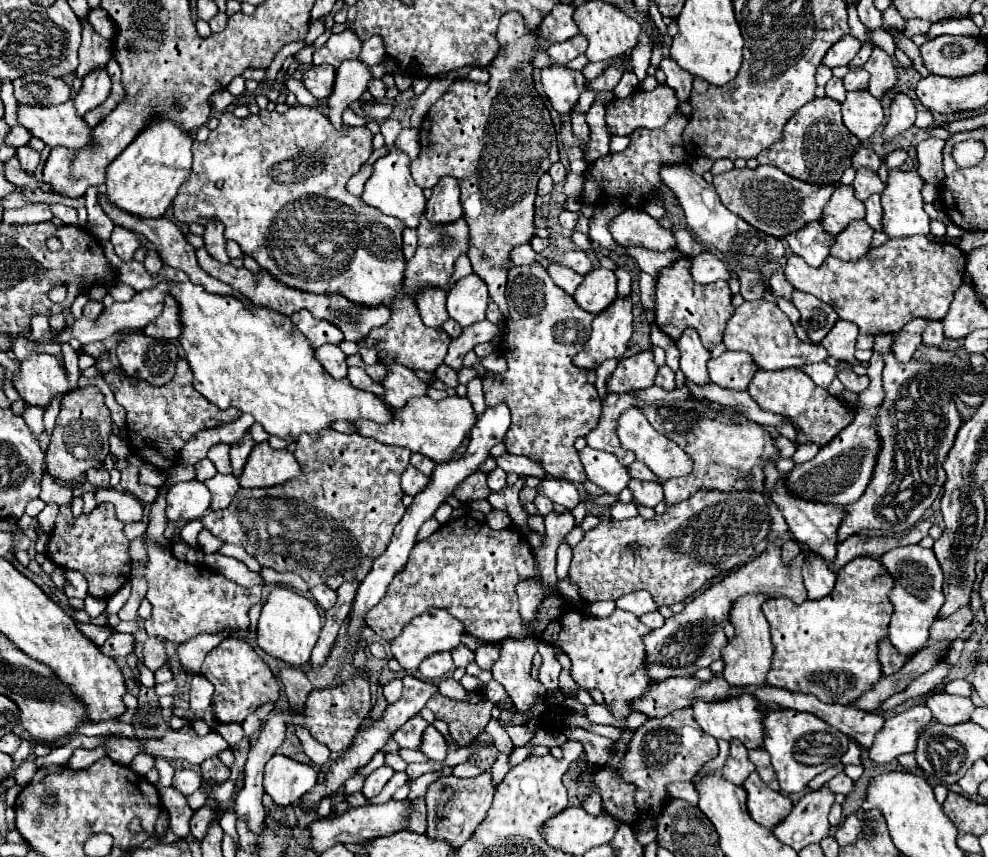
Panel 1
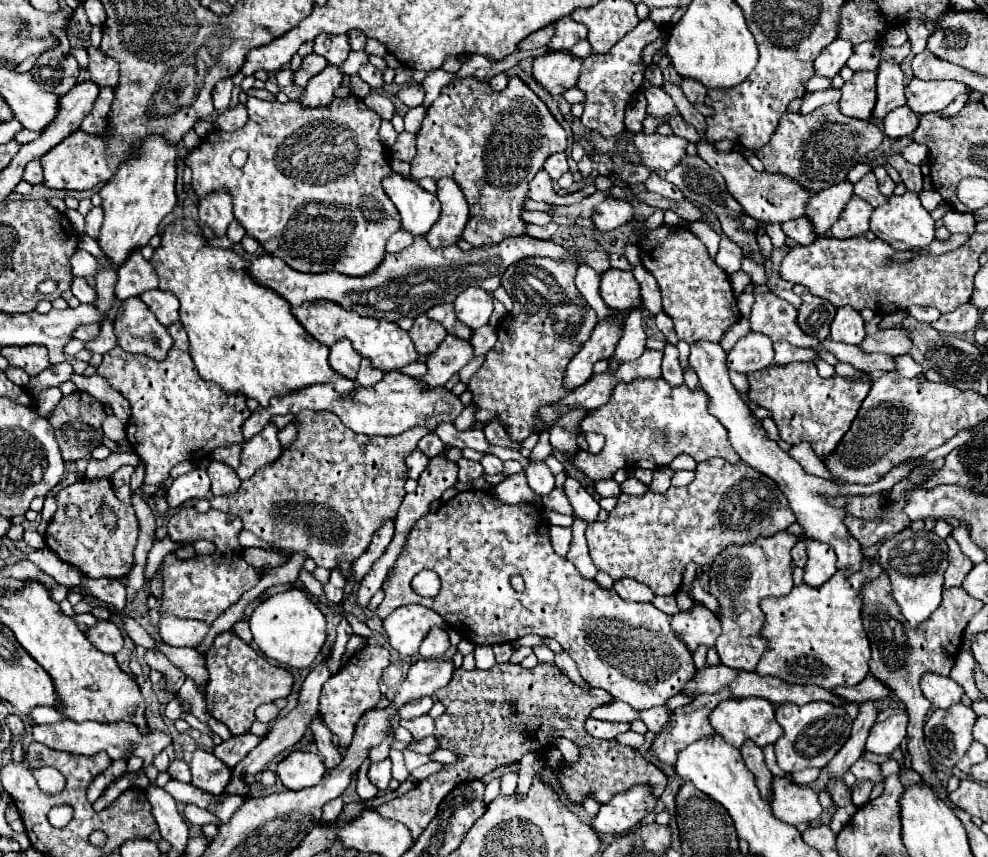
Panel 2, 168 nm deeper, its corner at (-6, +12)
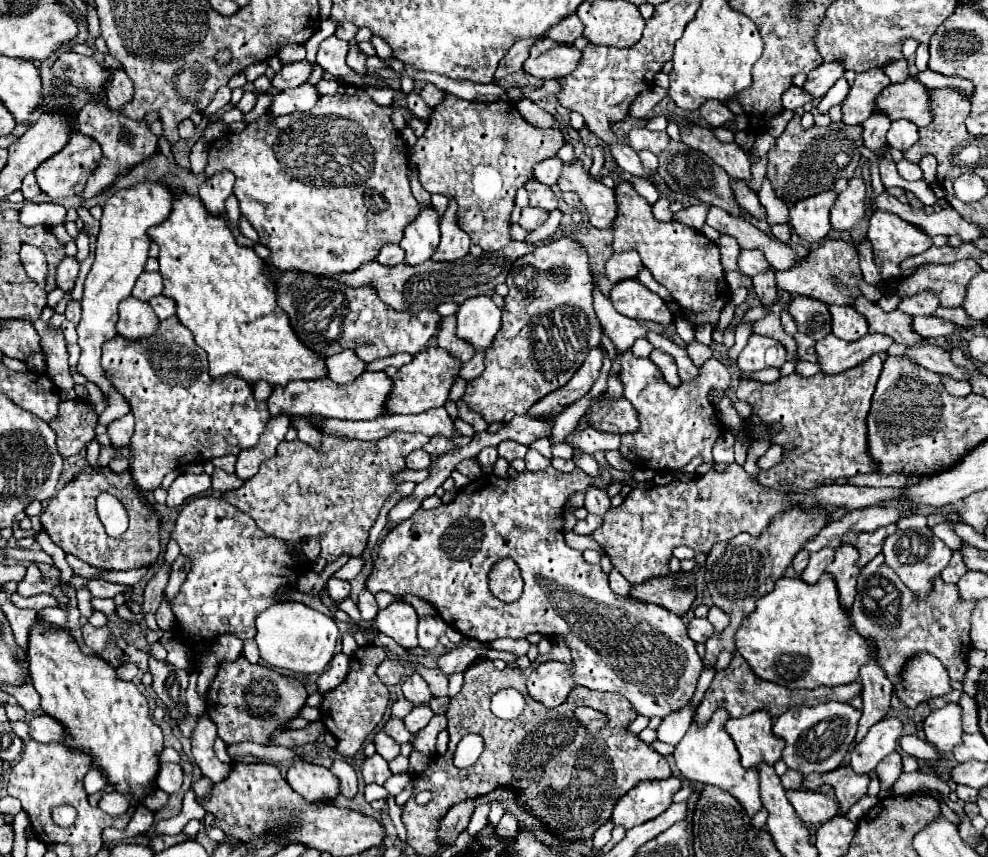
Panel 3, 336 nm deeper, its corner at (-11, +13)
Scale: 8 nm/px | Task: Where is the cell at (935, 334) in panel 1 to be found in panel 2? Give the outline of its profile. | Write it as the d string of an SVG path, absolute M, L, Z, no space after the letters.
M918 305L908 307L906 313L912 315L914 319L922 321L922 323L934 323L934 321L938 321L938 317L942 315L942 313L940 313L938 309L934 309L934 307L918 307Z

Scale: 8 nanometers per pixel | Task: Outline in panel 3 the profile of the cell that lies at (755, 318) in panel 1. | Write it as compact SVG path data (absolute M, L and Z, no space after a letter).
M893 344L887 354L891 354L891 356L903 356L903 354L907 354L915 362L919 362L921 366L925 366L925 368L937 372L937 374L949 376L953 380L969 380L969 374L963 368L955 366L951 362L949 352L941 350L939 346L913 346L913 348L907 348L907 346Z

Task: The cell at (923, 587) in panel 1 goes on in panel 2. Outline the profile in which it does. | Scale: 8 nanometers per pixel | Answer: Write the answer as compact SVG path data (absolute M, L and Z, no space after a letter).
M906 527L894 537L886 539L878 549L878 563L886 569L892 581L892 593L900 605L902 615L912 627L924 623L934 609L938 609L944 589L944 571L948 567L948 547L934 531L912 531Z

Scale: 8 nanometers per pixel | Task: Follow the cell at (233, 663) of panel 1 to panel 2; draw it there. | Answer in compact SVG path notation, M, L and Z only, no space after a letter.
M234 631L220 633L210 649L206 651L206 669L210 673L206 685L206 703L208 713L226 723L232 735L246 733L254 723L254 711L262 703L272 703L274 699L288 697L292 689L292 673L270 663L264 655L254 651L244 643Z

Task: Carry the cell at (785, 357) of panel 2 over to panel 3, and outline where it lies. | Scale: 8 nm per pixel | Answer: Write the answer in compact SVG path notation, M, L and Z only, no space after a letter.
M761 370L751 374L739 374L739 380L759 380L759 382L773 382L779 378L779 370Z

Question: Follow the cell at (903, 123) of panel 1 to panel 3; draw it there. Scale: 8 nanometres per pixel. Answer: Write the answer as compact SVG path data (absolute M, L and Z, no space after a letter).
M895 120L895 122L891 122L891 128L887 132L887 144L891 148L897 148L897 150L905 152L917 140L919 140L919 132L909 120Z

